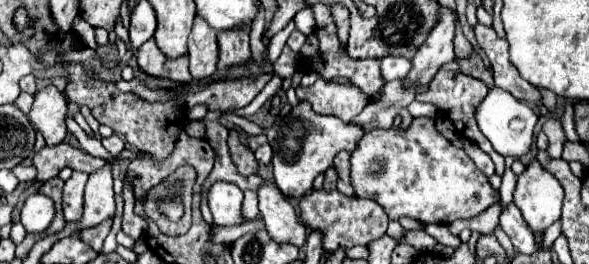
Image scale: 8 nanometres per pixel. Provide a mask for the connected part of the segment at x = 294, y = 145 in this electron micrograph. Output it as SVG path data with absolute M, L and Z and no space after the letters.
M299 102L291 108L291 112L279 118L267 132L269 144L273 148L273 166L275 166L275 186L283 192L285 198L301 198L313 188L315 176L323 174L331 164L333 158L341 152L353 152L357 142L365 136L363 128L353 122L343 122L335 116L323 116L313 112L311 106Z

